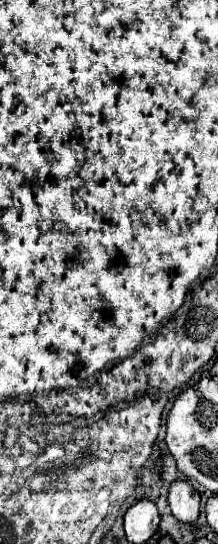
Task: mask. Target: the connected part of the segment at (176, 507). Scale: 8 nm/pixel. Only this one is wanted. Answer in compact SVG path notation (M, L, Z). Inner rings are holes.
M176 480L168 492L172 516L182 524L194 524L200 514L200 494L184 480Z

